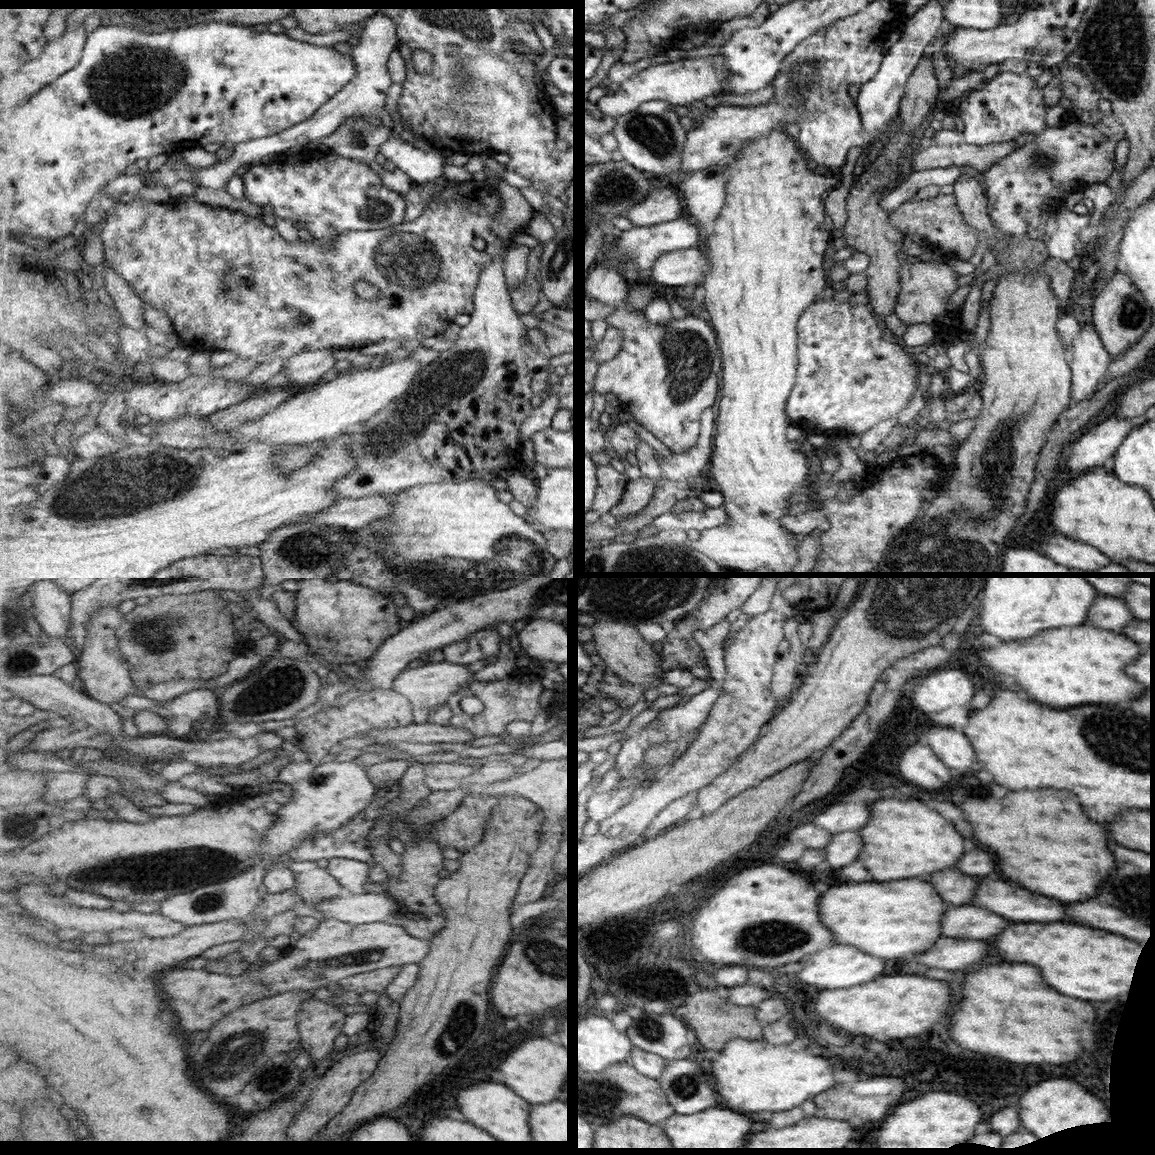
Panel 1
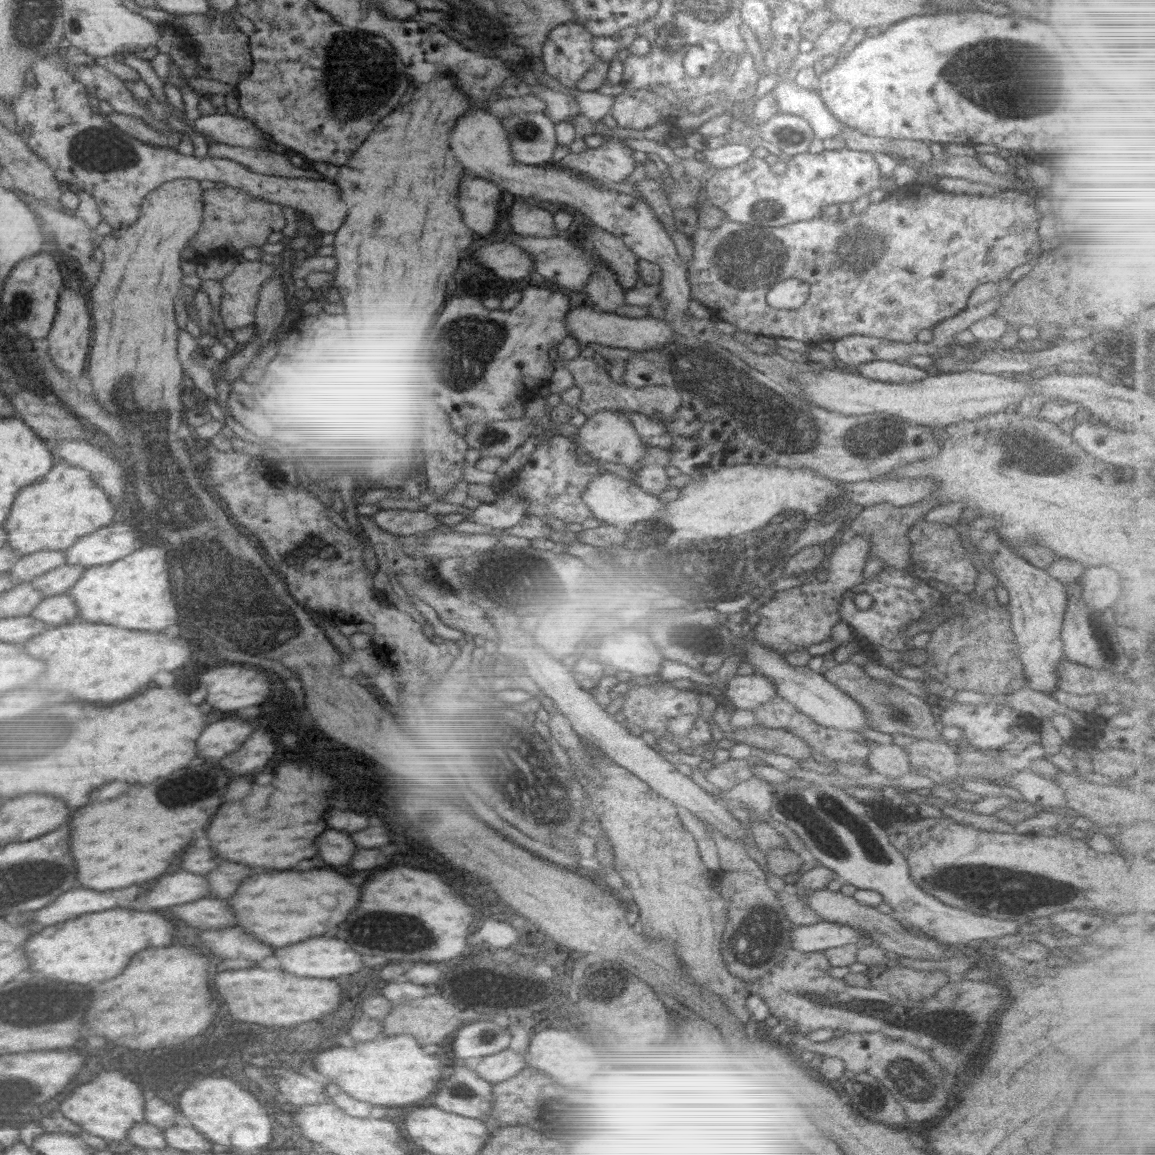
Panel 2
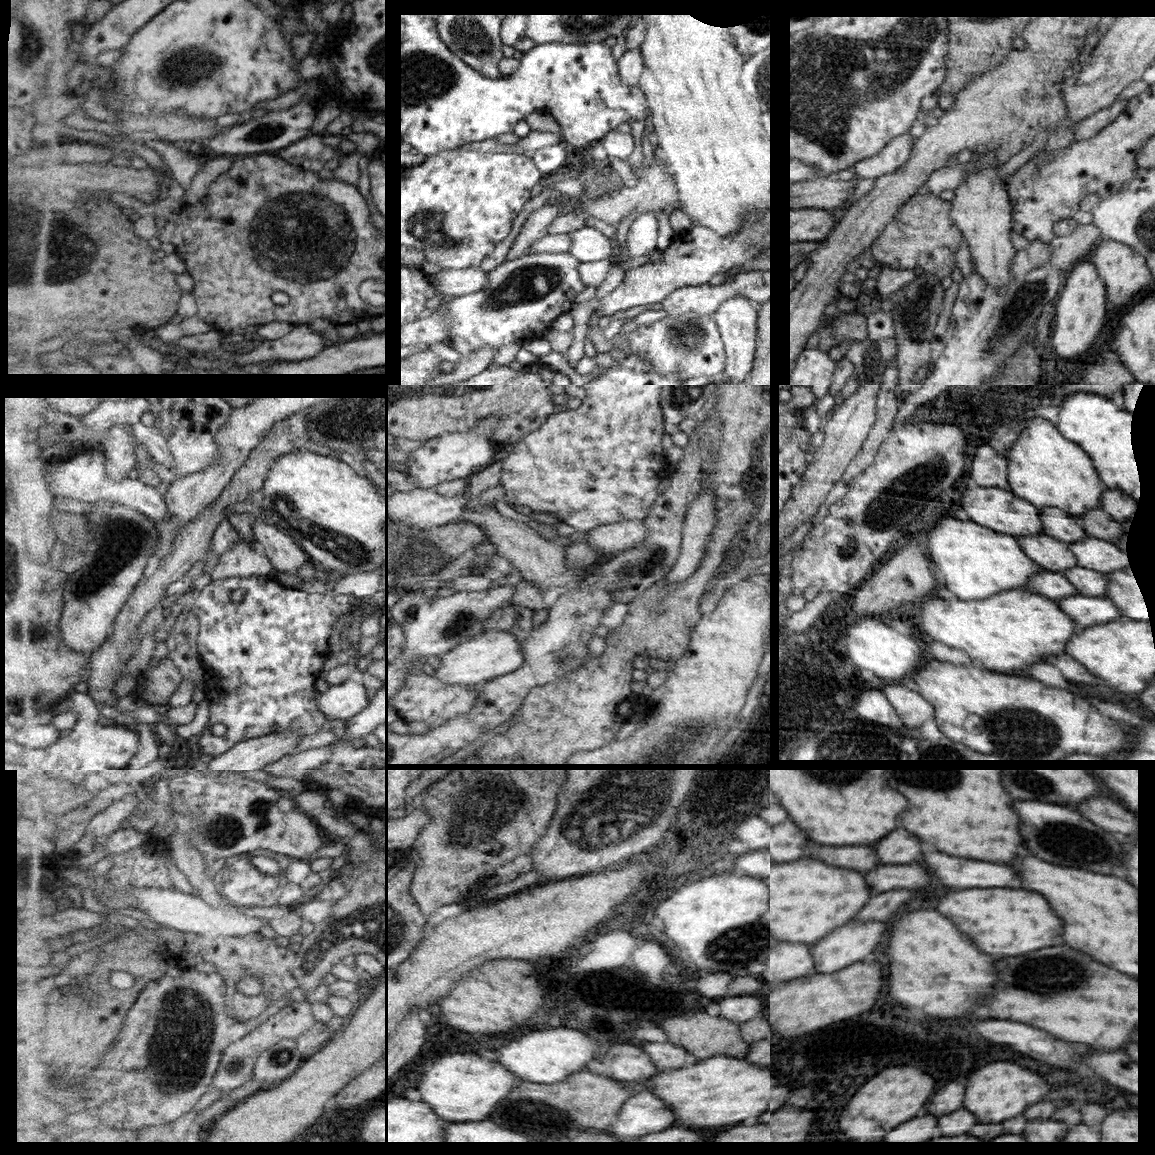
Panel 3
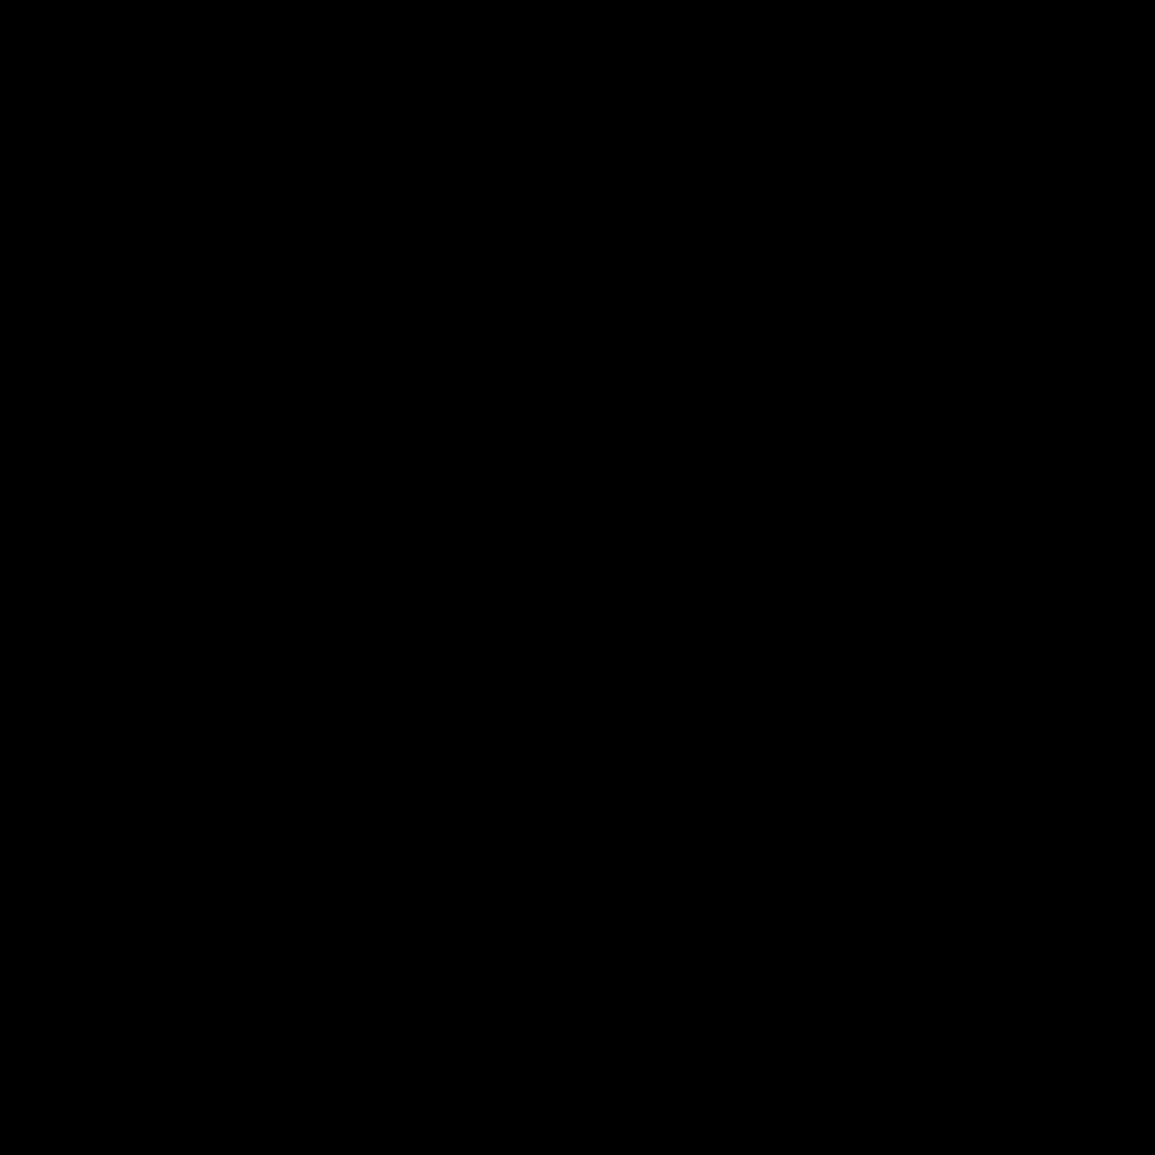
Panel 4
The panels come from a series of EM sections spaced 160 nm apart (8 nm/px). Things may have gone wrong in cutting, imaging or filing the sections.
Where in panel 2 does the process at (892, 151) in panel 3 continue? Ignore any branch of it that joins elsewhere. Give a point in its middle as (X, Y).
(234, 131)

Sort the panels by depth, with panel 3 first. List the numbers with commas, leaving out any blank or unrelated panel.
3, 2, 1

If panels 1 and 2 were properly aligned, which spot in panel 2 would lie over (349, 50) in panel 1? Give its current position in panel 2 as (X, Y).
(799, 53)

